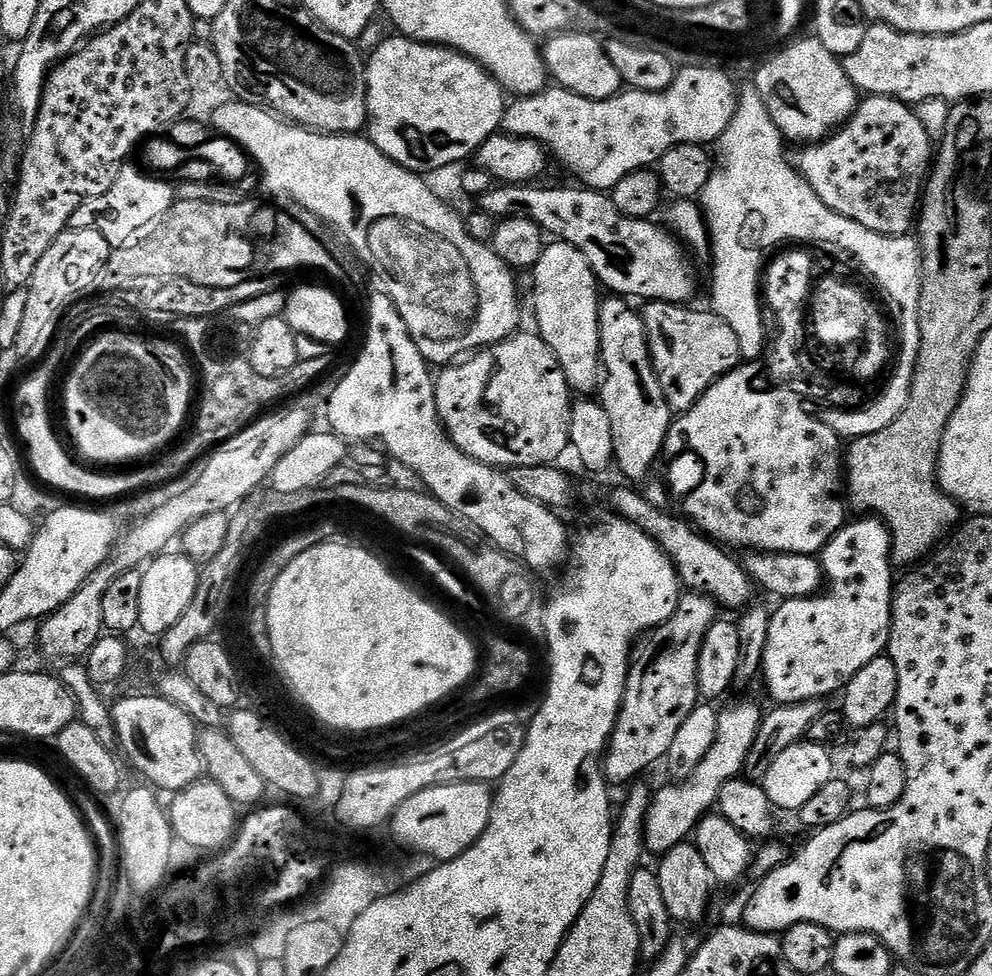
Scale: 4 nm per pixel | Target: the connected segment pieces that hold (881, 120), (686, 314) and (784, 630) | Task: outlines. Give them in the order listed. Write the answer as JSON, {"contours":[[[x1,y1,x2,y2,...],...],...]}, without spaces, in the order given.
{"contours":[[[865,95,859,101,856,115,839,129,835,134,828,137,827,140,817,143,815,146,804,146,799,149,800,157,795,157,794,164,798,169,804,181,822,198,822,202,830,210,842,214,842,218,850,218,850,222,858,222,858,226,866,226,866,230,874,230,874,234,883,236,907,236,913,231,914,225,918,220,918,209,922,204,922,197,925,187,928,183,930,169,934,163,934,139,927,133,926,126,922,120,919,120,915,111,909,105,903,104,900,100,895,100,889,96,870,96]],[[661,300,645,303,642,308,648,353,660,379,662,394,666,394,666,402,676,414,689,412,711,384,742,363,738,334,734,334,728,323,715,312,695,312,694,309]],[[860,518,864,520,856,520,845,523,838,534,834,534,834,538,824,548,822,555,819,557,820,567,824,570,824,575,830,581,826,591,823,594,807,596,801,600,786,600,779,606,777,612,773,611,770,616,770,630,766,638,766,650,764,651,764,663,762,665,762,681,768,687,770,695,776,699,777,705,793,705,806,703,808,701,823,701,824,696,832,696,847,688,848,683,854,678,854,674,858,674,858,670,862,670,870,662,874,662,879,656,885,655,888,646,888,637,892,635,892,594,894,591,894,565,892,563,892,535,888,533,886,527,881,520,875,518]]]}

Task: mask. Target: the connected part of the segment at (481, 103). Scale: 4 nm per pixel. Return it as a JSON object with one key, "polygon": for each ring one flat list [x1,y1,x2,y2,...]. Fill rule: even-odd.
{"polygon":[[392,34,384,38,376,48,372,49,366,60,366,75,368,78,368,123,366,125,367,139,372,141,382,154,386,154,396,164,404,168,409,168,411,172,417,174,429,174,436,172,439,168,448,168,451,164,463,165,464,159,475,157,476,152,492,136,501,131,504,123,504,110,506,107,506,93,501,88,500,83,493,78,488,69,483,68,478,61,463,56,455,48,445,48,434,44,423,44,421,40,412,40,408,36]]}

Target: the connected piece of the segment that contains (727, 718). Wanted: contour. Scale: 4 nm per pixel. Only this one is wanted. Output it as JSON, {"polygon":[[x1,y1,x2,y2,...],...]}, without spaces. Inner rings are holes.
{"polygon":[[736,700,719,709,720,725,716,731,714,746,692,775,676,782,673,788,656,788,648,813,644,819,642,844,645,849,665,854,685,843,695,833,696,825,713,811,720,791,727,789,732,781,745,771,747,756,754,746,759,732,762,711,752,700]]}

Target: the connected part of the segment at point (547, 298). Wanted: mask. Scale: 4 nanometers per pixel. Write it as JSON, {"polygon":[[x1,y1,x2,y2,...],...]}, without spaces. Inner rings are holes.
{"polygon":[[563,242,549,243,538,258,535,268,531,269,530,276,536,283,535,327,538,329,538,335,544,339,546,346,550,346,550,350,554,350,573,393,595,393,602,384,600,358,602,288,586,254]]}

